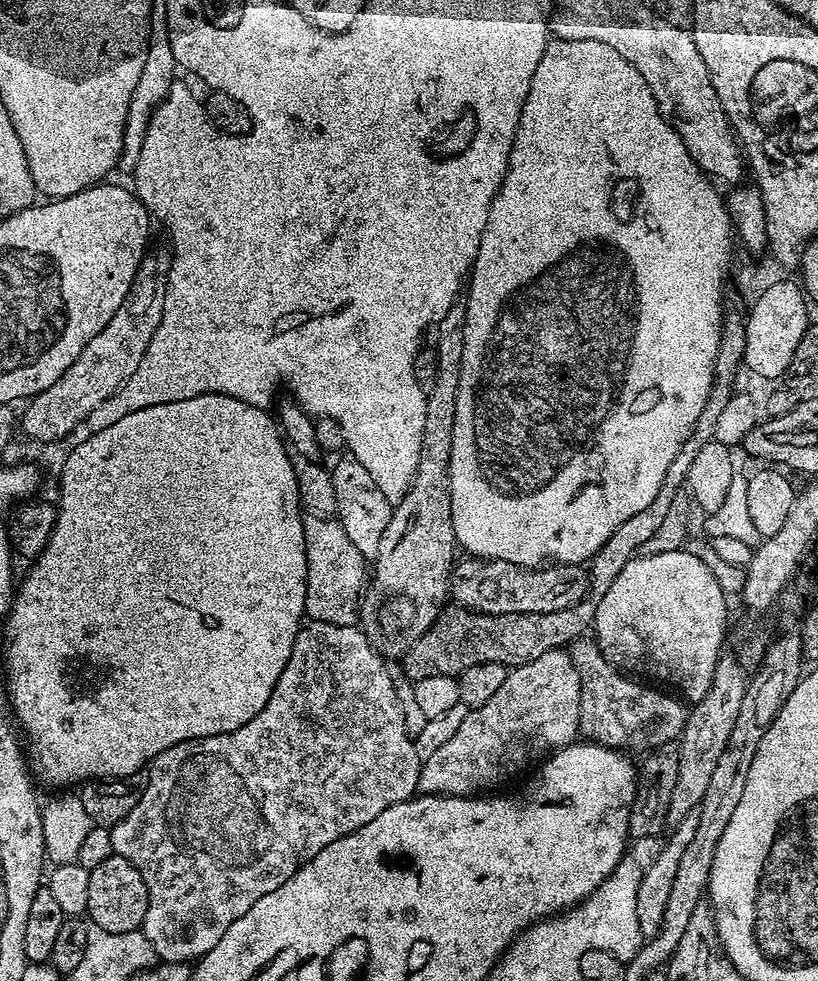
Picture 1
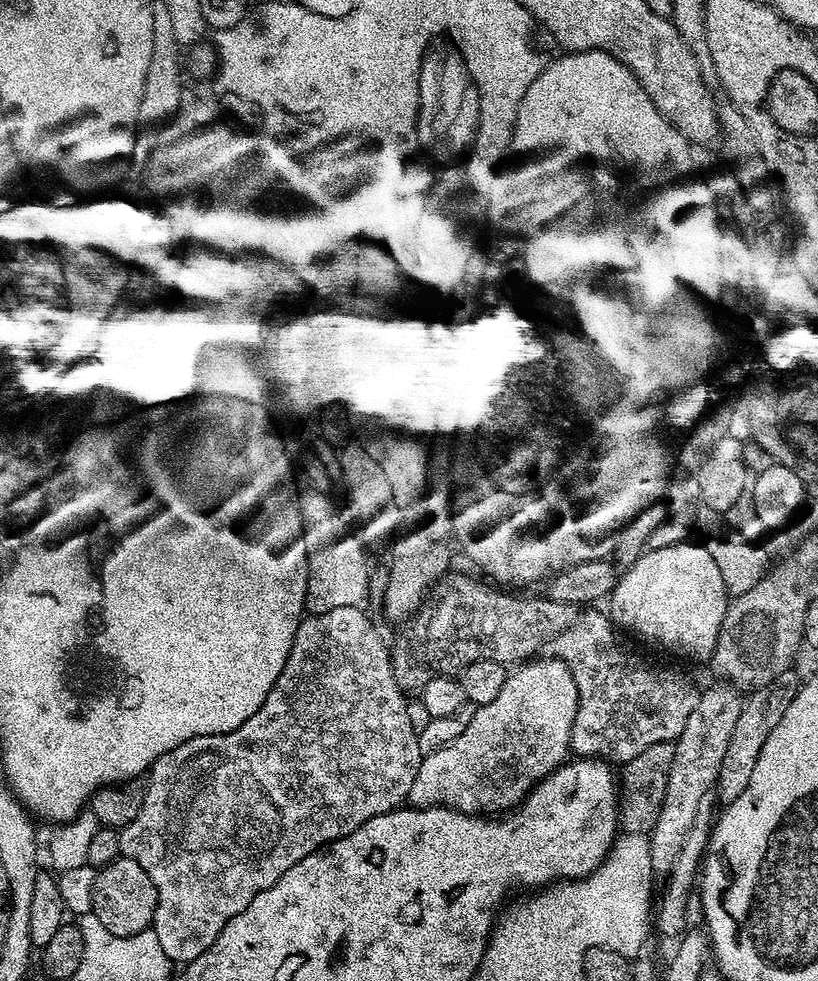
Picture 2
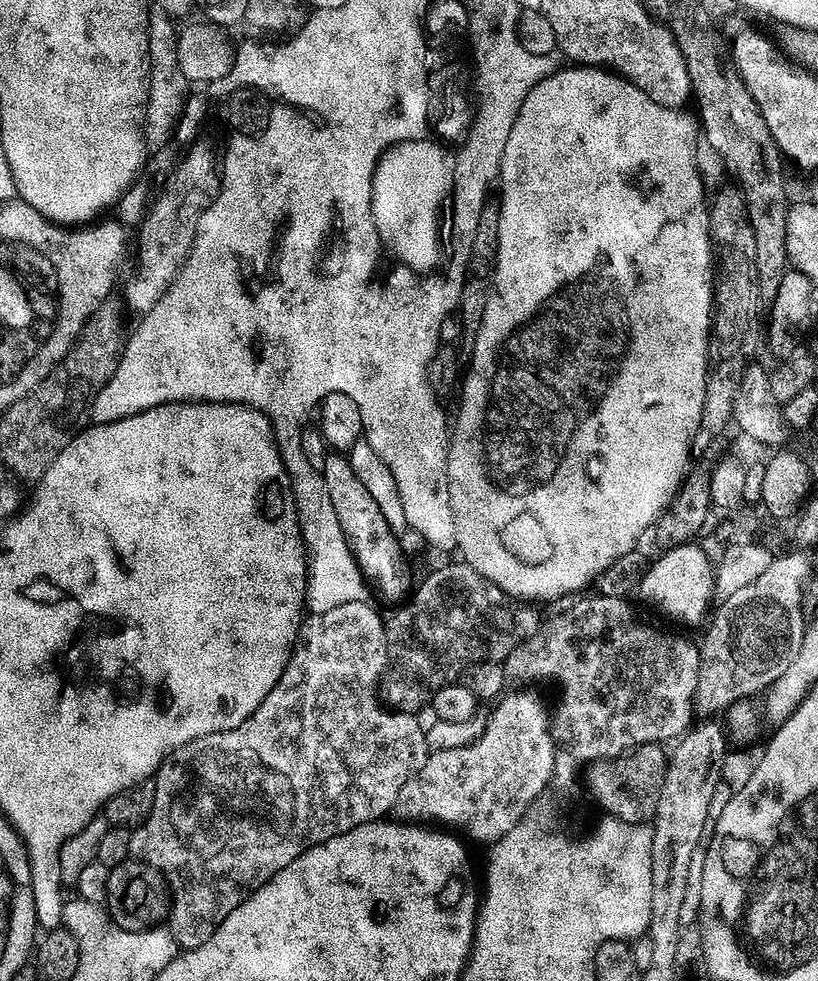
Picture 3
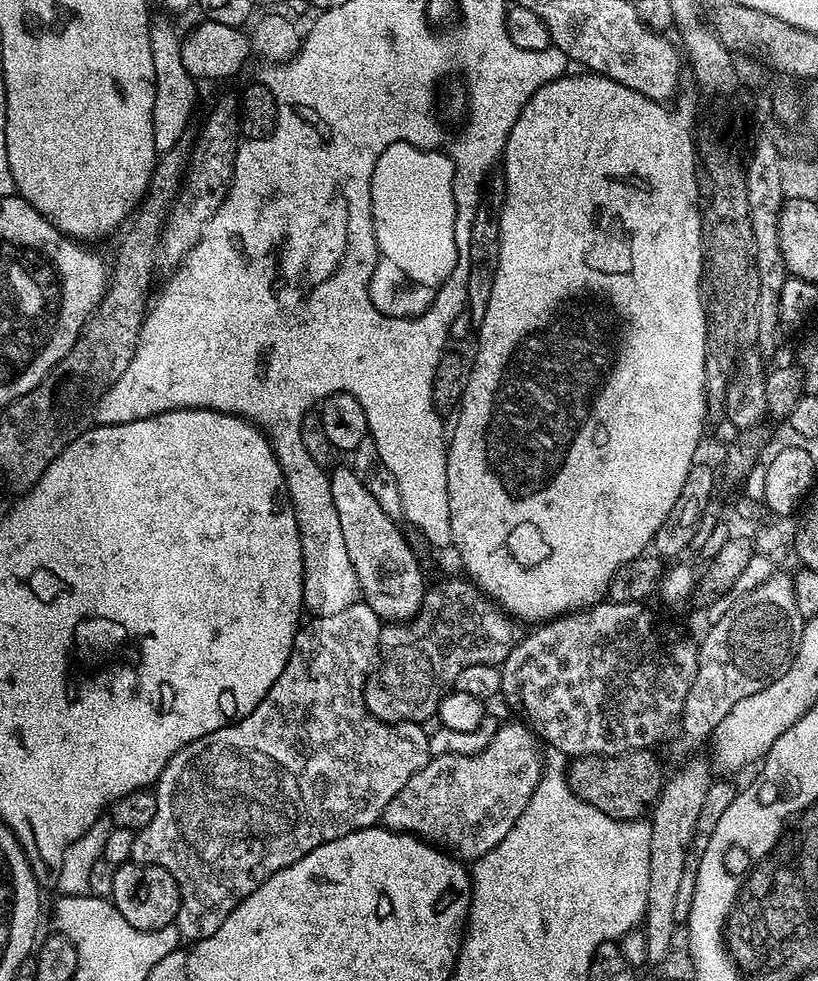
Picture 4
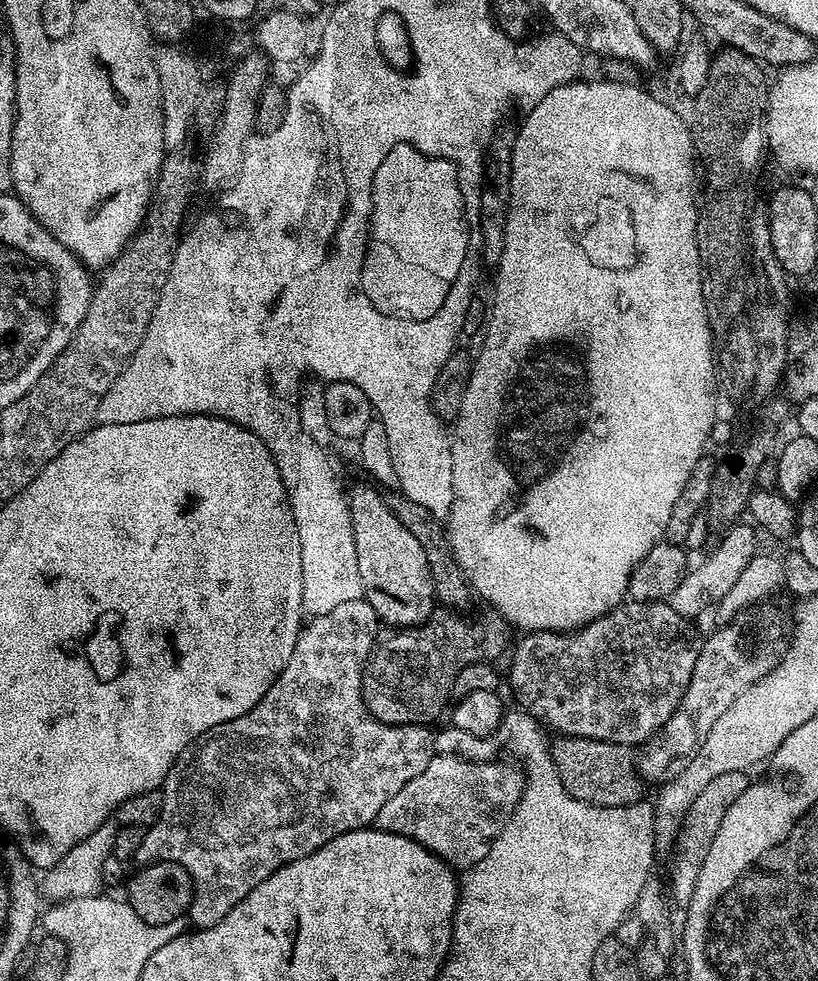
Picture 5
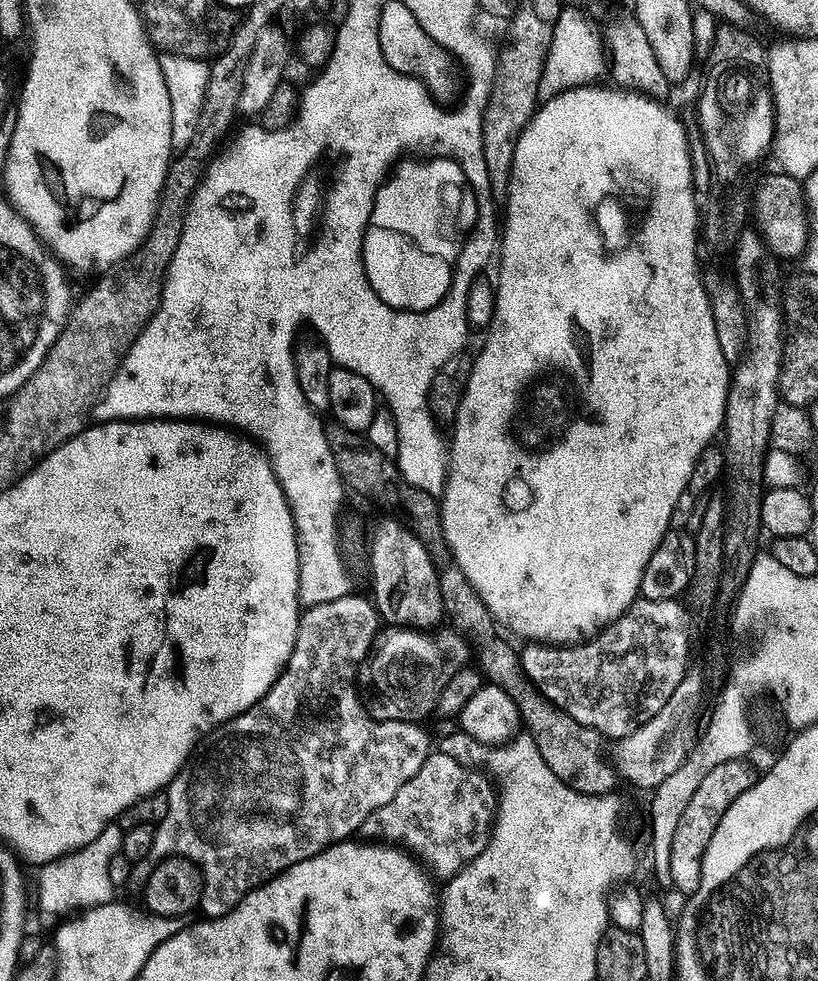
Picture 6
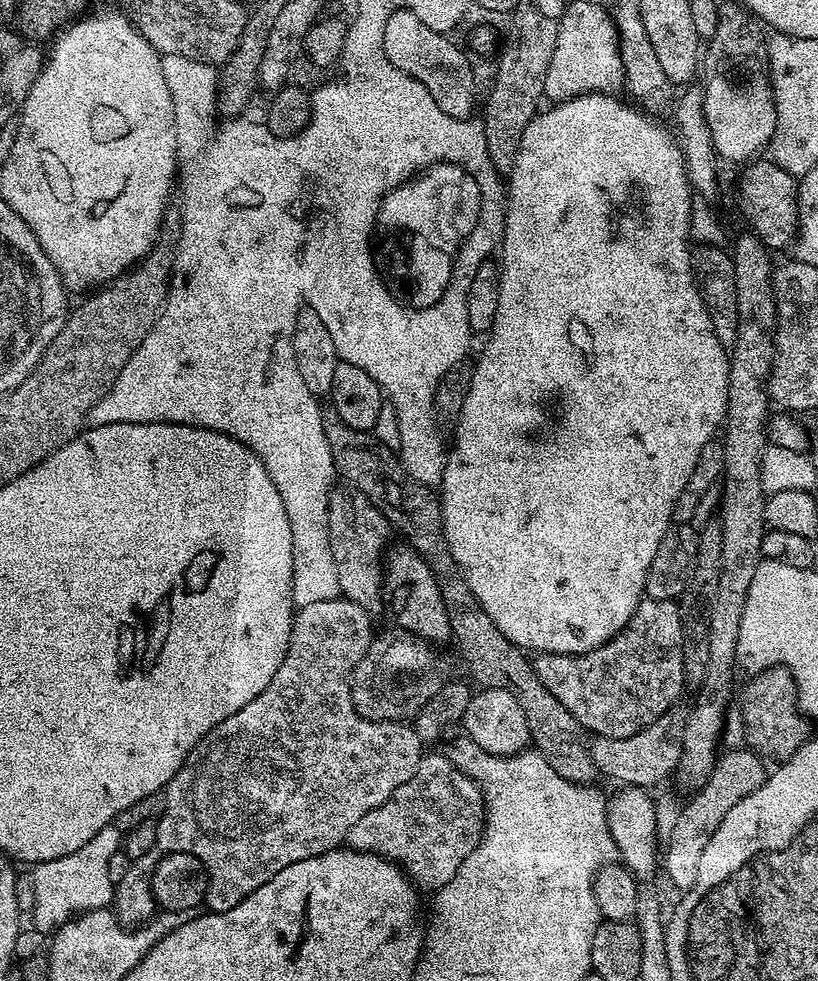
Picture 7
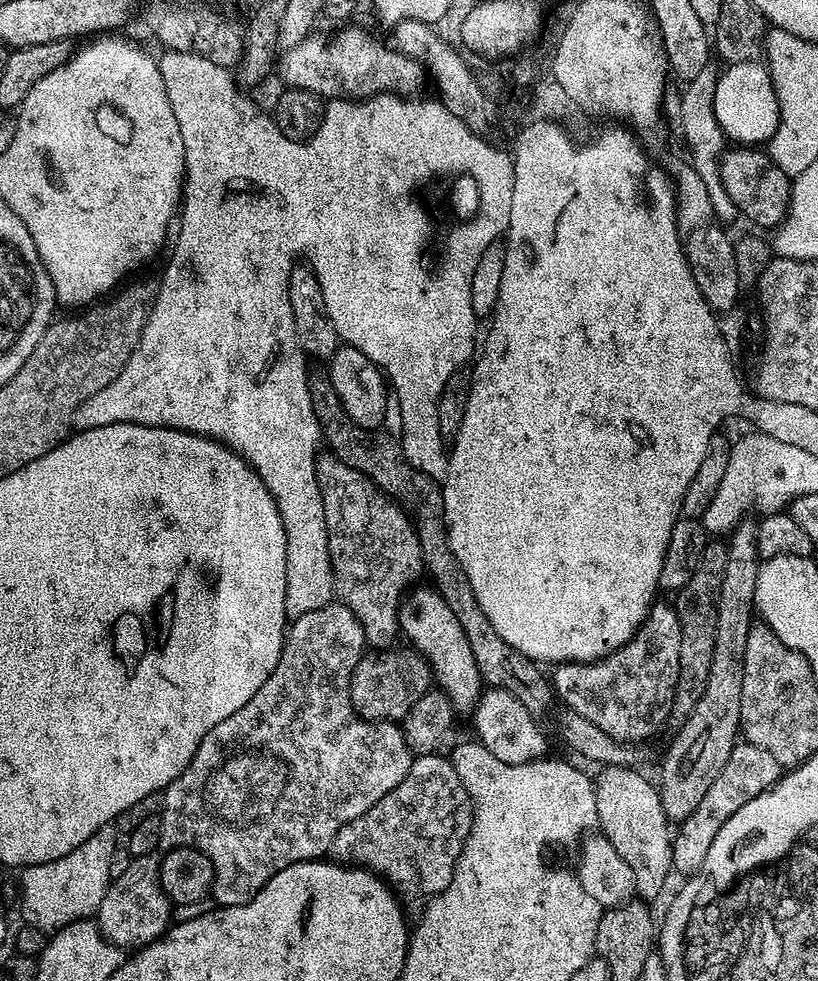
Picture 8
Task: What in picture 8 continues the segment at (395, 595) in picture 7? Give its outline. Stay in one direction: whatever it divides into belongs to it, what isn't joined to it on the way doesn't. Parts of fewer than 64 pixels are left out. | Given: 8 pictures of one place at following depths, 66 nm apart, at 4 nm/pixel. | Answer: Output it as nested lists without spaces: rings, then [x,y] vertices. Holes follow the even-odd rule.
[[[435,587],[416,588],[405,591],[398,613],[398,628],[408,635],[407,642],[416,652],[426,659],[431,668],[435,683],[440,683],[442,691],[448,695],[448,700],[460,712],[471,713],[476,703],[480,701],[482,681],[478,662],[474,662],[474,650],[470,650],[470,642],[466,642],[466,634],[454,618],[454,610],[446,606]]]

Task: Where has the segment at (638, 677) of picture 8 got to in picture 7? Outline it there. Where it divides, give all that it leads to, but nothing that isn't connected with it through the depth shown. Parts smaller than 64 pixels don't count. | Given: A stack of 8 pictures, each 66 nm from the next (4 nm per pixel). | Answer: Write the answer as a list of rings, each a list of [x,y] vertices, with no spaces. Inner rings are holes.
[[[542,652],[535,657],[534,667],[538,678],[570,710],[570,714],[580,723],[580,727],[592,734],[626,738],[638,734],[647,726],[660,710],[666,707],[668,700],[668,682],[666,686],[658,686],[658,696],[650,696],[650,692],[600,692],[598,678],[588,674],[588,660],[580,660],[570,652]]]

